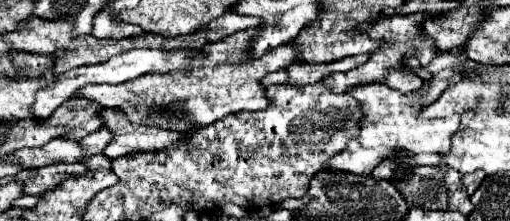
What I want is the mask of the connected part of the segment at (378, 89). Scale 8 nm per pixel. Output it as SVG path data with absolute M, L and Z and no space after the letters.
M371 82L371 84L359 84L347 88L347 92L361 104L361 120L359 120L359 134L349 140L343 152L335 154L329 160L329 168L351 172L351 174L371 174L371 170L381 162L391 158L395 152L437 152L443 154L449 150L451 136L459 128L459 116L449 118L435 118L427 120L417 116L417 110L421 106L413 106L417 100L415 96L401 94L397 90L391 90L383 82Z

